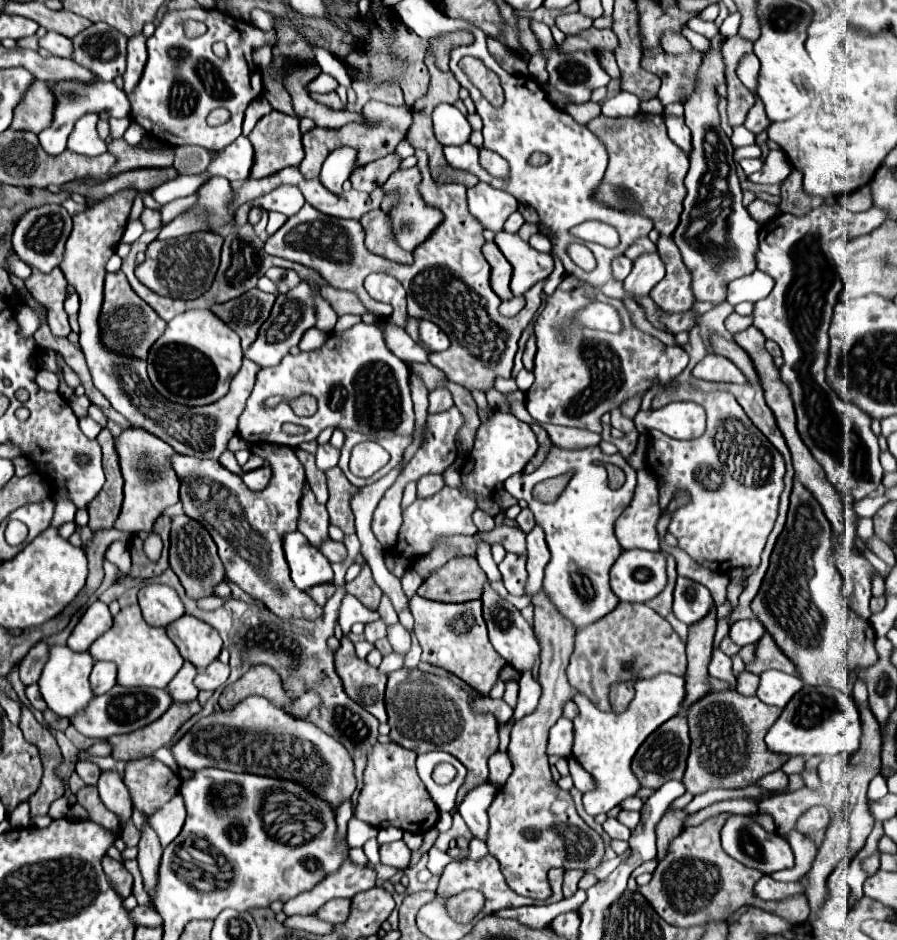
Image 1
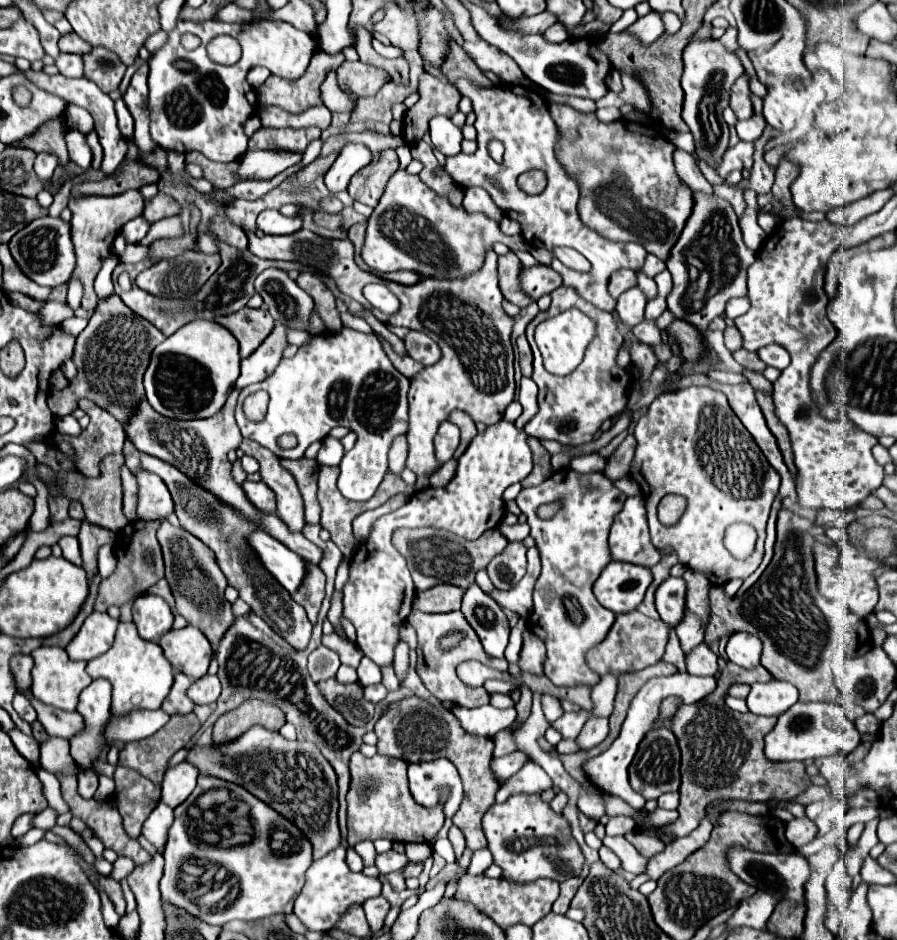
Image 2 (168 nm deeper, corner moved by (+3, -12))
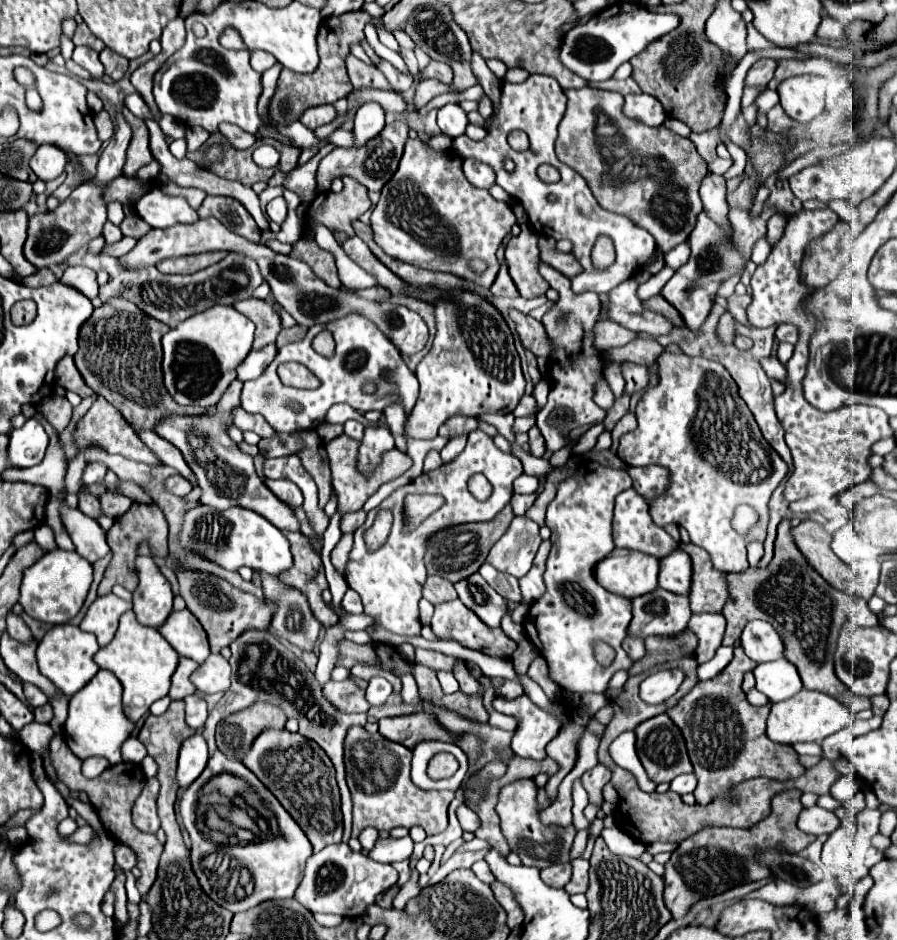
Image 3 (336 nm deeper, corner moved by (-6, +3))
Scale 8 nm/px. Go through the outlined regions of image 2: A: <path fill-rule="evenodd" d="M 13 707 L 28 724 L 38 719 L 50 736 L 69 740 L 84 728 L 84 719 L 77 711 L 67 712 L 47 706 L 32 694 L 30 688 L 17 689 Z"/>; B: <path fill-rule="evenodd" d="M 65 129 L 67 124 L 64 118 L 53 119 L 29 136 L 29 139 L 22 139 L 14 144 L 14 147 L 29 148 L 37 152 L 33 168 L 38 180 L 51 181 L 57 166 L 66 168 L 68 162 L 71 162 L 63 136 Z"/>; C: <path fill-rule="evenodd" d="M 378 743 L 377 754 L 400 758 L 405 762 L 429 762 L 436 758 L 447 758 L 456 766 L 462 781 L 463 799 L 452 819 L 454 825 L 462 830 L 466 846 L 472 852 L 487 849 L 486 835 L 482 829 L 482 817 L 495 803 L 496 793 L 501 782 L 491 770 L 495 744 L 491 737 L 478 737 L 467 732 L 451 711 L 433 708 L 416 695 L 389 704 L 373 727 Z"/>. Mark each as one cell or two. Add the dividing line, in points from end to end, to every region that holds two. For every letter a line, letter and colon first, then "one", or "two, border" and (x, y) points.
A: two, border (17, 693), (20, 693), (28, 701), (35, 710), (37, 718)
B: two, border (37, 153), (42, 151), (49, 152), (57, 160), (58, 165)
C: one

